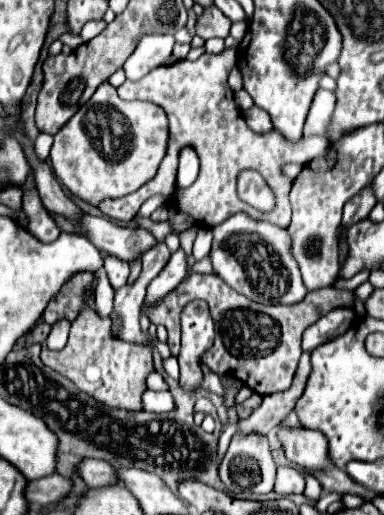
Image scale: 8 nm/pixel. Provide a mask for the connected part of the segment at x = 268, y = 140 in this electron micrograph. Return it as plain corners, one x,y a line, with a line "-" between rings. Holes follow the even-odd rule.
226,48
222,54
204,52
194,62
180,60
172,66
158,66
152,72
148,72
144,78
136,82
126,80
118,88
118,96
122,96
124,100
148,100
164,108
170,120
170,144
166,158
158,168
158,174
148,184
144,184
134,194
116,200
102,200
98,204
104,216
112,220
132,220
138,214
138,208
142,206
144,200
148,200
154,194
162,194
168,200
172,200
176,208
190,214
200,226
208,226
208,228
220,224
222,220
226,220
226,216
232,216
234,212
246,212
256,220
268,220
282,228
290,224
292,210
288,202
288,192
292,188
292,178
282,174
282,166
288,162
310,162
314,158
322,158
328,154
330,144
326,142
326,136
310,136
290,142
278,130
270,130
266,134
256,134
254,130
250,130
242,116
242,110
232,98
230,86
226,84
234,62
237,62
237,50
-
186,146
192,146
196,150
200,160
200,174
190,188
178,190
176,188
178,156
180,150
-
242,170
256,170
272,188
276,196
276,206
270,212
256,210
238,198
236,178

